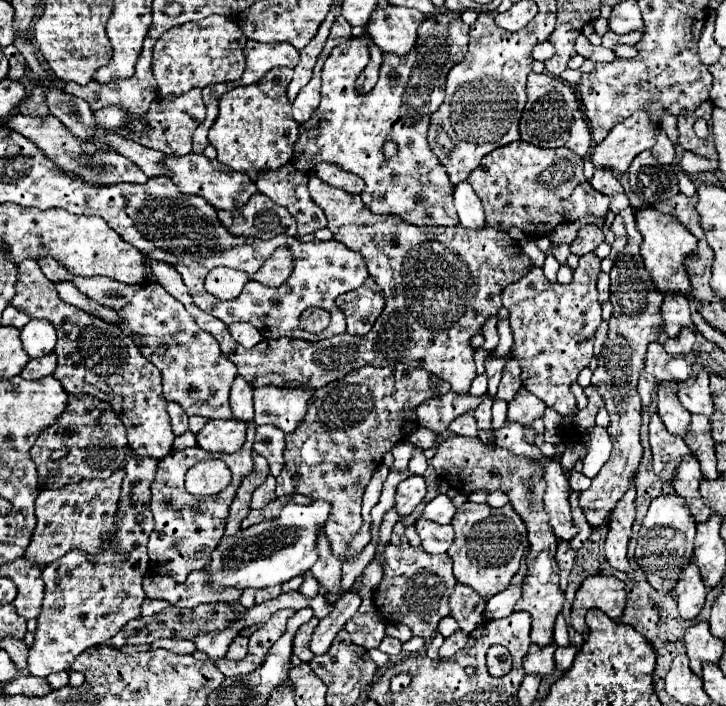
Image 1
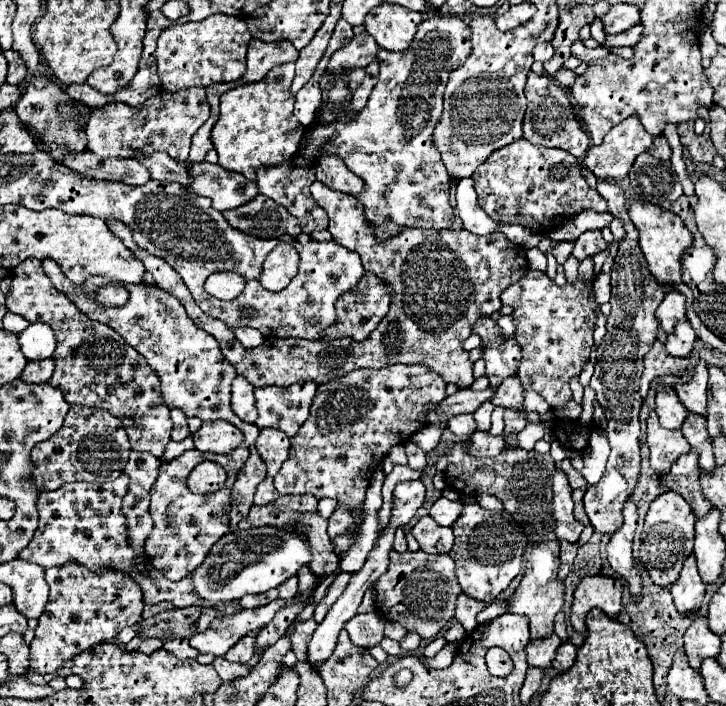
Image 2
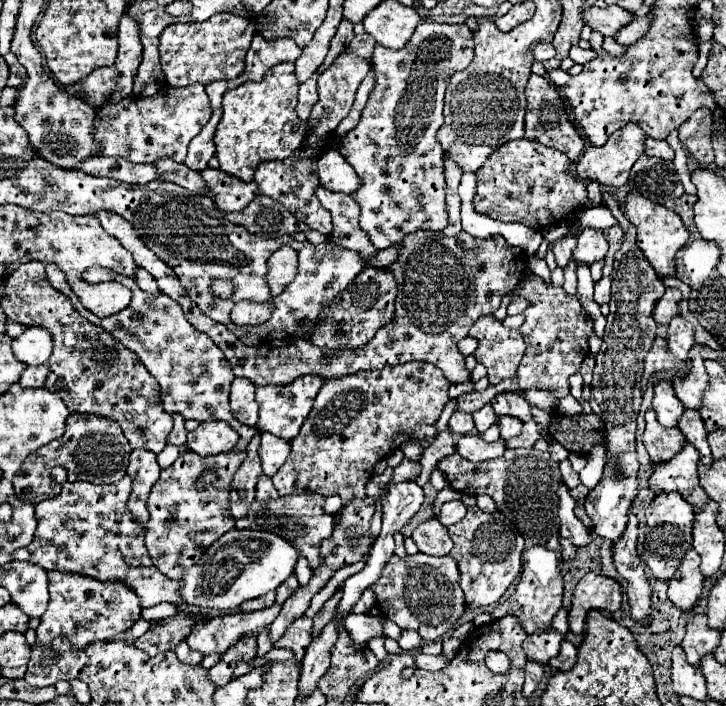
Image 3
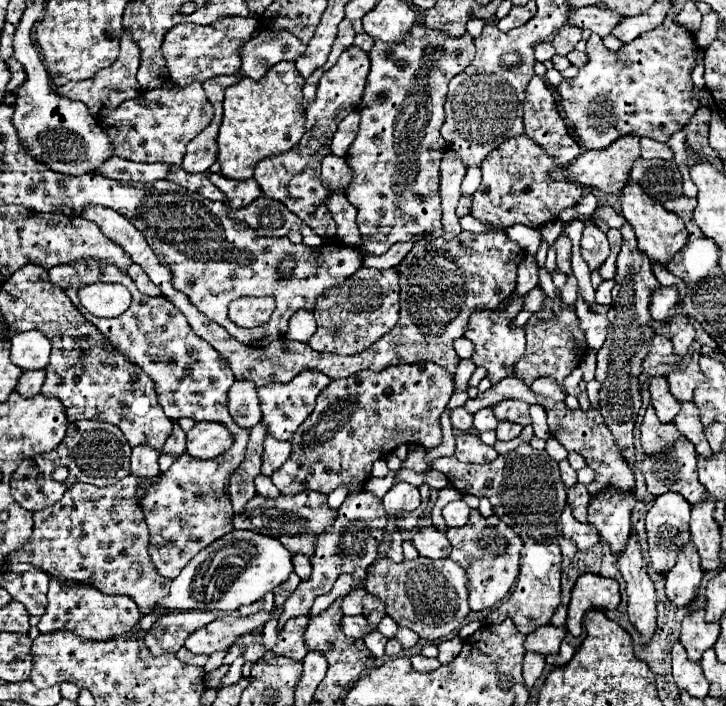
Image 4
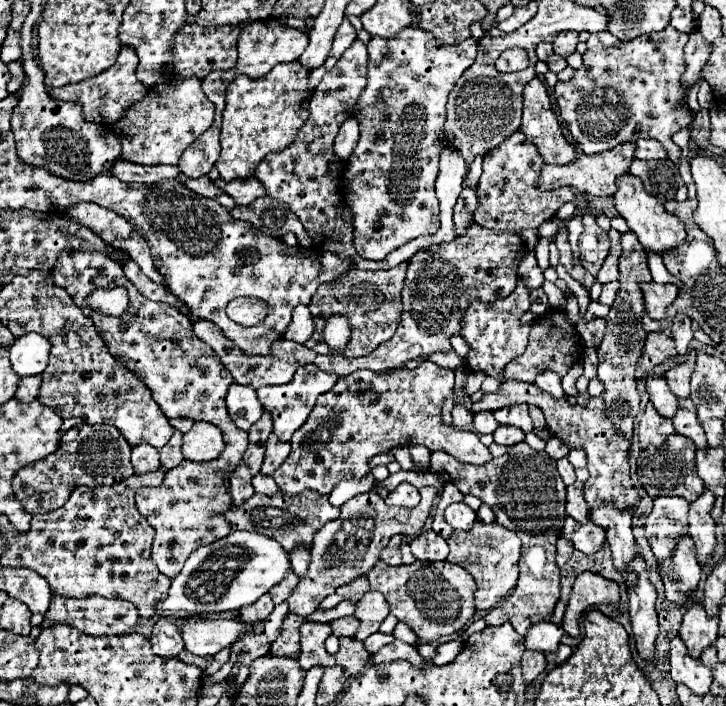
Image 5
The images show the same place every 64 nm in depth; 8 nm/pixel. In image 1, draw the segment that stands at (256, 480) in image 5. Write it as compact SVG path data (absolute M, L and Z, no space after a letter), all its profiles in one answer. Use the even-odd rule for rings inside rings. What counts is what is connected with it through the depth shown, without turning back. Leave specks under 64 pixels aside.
M268 476L252 494L252 508L264 508L270 500L274 500L274 478Z

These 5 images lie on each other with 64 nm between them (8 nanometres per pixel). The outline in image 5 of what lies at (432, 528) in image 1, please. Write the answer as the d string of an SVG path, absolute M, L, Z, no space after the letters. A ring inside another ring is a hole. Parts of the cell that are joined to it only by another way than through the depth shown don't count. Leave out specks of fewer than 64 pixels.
M432 530L420 532L412 542L410 542L412 554L416 560L446 560L448 556L448 544L442 536L438 536Z

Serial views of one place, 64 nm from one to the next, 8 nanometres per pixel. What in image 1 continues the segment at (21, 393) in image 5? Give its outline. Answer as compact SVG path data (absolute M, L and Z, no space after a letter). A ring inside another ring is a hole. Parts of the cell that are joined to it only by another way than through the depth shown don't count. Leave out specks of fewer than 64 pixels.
M50 352L50 354L40 356L40 358L30 358L20 376L26 380L38 380L38 378L52 374L54 368L56 368L56 354Z

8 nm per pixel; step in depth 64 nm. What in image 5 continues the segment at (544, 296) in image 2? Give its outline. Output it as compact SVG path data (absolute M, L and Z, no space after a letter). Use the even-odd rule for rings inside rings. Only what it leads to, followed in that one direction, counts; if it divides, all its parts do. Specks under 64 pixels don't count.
M550 308L548 312L544 312L532 322L532 332L530 332L526 352L504 368L504 376L506 380L512 378L522 382L534 382L534 378L546 370L556 372L558 376L564 376L574 366L574 362L578 362L582 352L584 352L584 342L576 332L576 326L570 322L568 314L564 310Z

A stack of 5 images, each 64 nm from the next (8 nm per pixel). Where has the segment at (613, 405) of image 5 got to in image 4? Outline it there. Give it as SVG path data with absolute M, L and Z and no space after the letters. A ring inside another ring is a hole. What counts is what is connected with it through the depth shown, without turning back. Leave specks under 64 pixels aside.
M626 222L622 226L622 250L616 260L616 286L612 288L612 304L608 310L608 336L604 346L598 350L598 366L596 366L596 380L600 382L600 414L610 428L614 442L628 462L628 466L636 464L634 458L634 422L640 410L640 384L638 376L642 372L642 360L648 354L650 340L654 330L648 326L652 316L648 312L648 304L652 300L652 292L660 288L652 272L652 262L648 256L636 246L634 228Z

